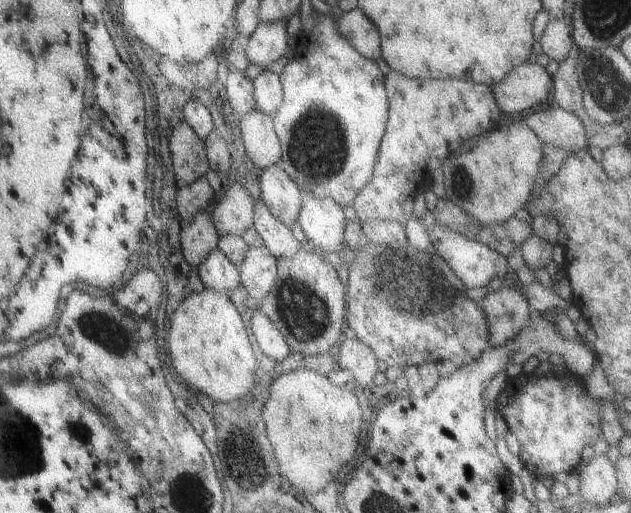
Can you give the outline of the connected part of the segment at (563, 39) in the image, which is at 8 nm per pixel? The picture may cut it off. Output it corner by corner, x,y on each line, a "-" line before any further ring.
549,20
540,36
541,51
549,60
559,63
570,52
571,34
568,24
563,20

